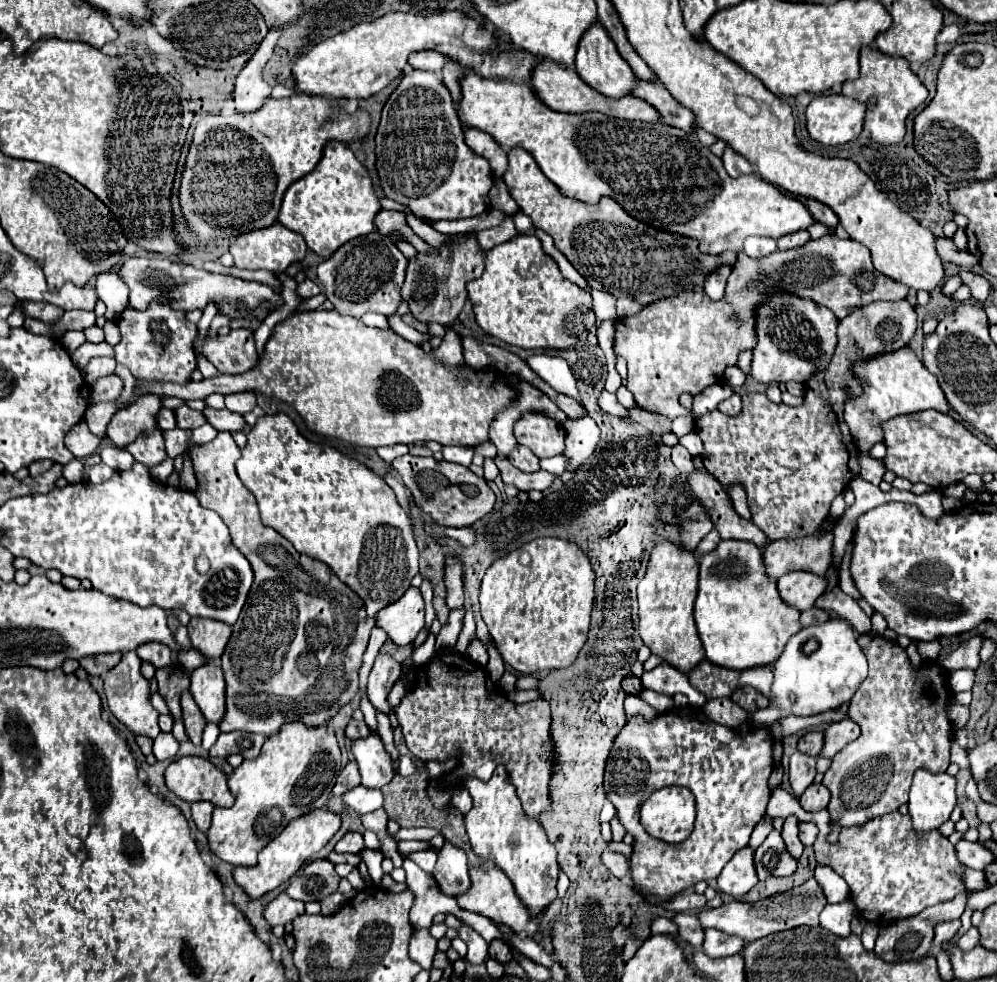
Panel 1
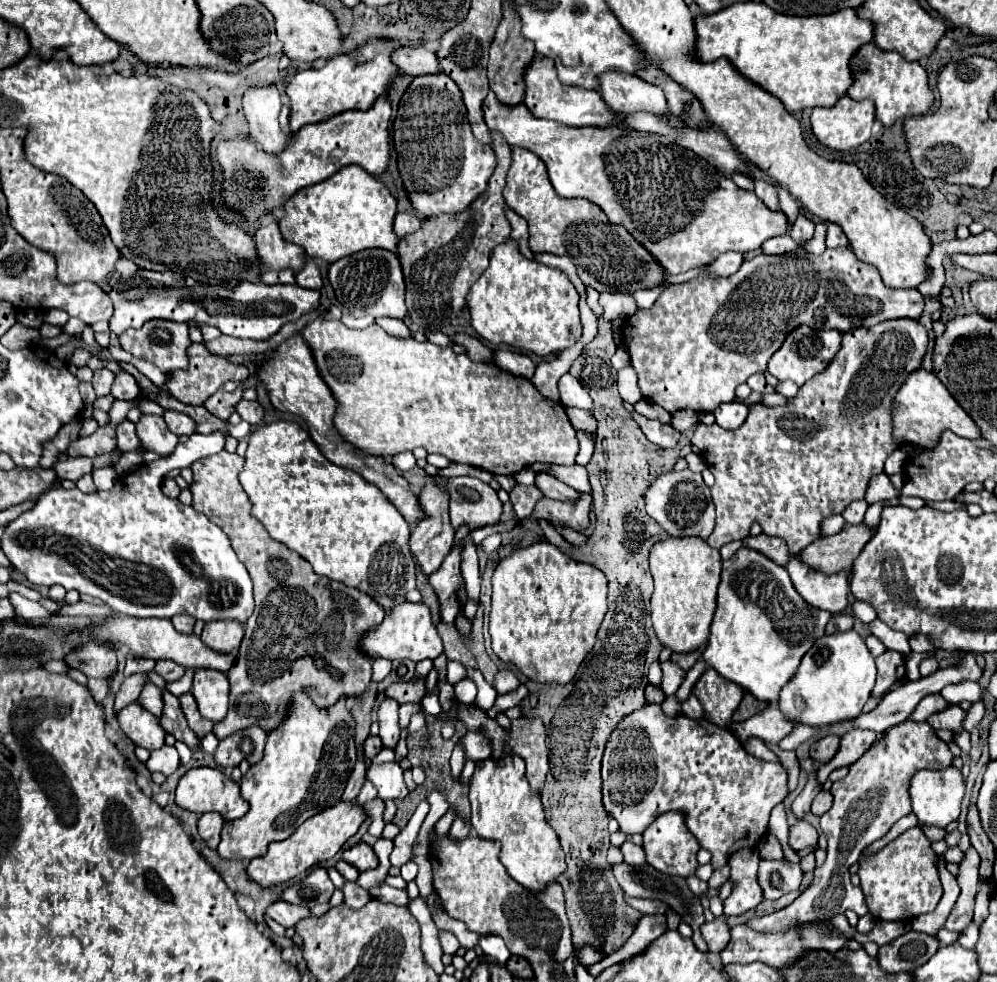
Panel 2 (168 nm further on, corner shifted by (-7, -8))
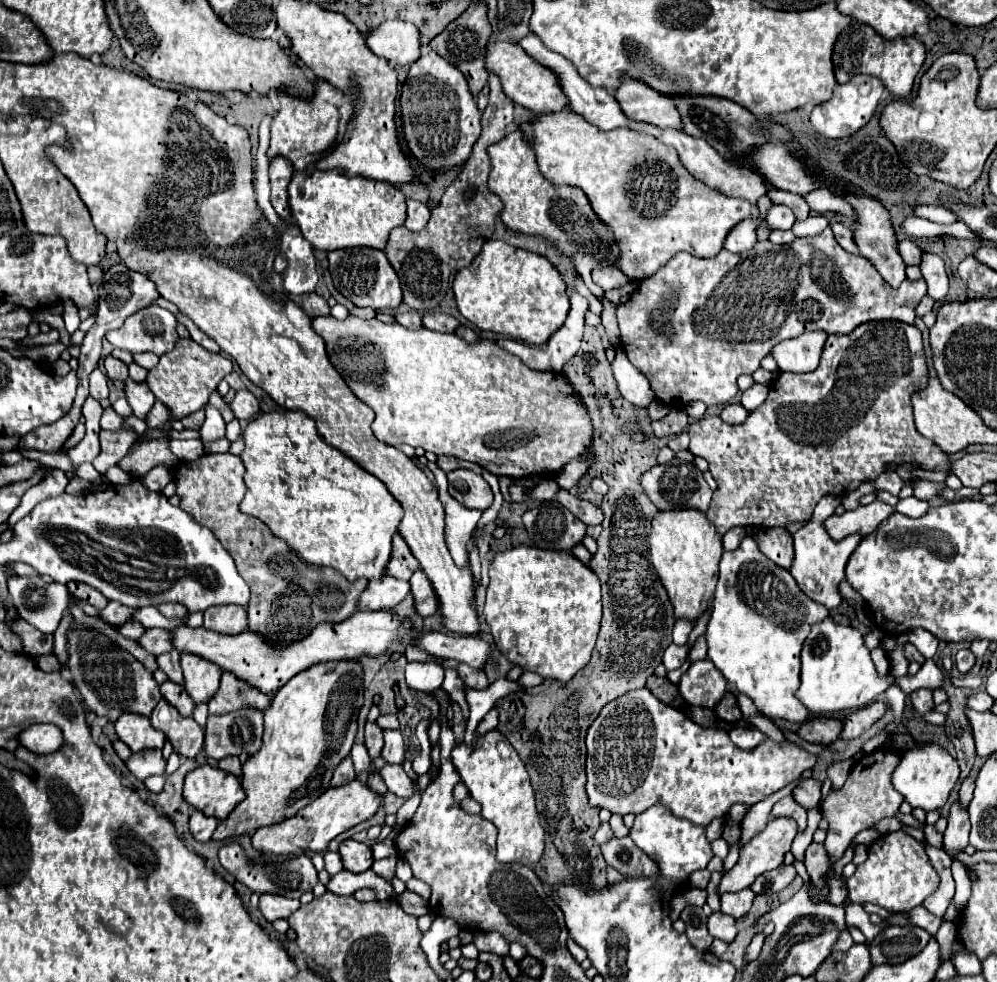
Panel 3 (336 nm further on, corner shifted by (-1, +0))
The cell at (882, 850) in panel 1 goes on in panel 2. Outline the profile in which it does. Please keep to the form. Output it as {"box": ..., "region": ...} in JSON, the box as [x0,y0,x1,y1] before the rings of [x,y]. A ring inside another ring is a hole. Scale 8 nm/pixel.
{"box":[857,827,943,921],"region":[[[921,827],[907,829],[881,851],[861,861],[857,875],[861,877],[869,913],[879,921],[911,921],[923,913],[931,913],[943,895],[935,867],[935,851]]]}

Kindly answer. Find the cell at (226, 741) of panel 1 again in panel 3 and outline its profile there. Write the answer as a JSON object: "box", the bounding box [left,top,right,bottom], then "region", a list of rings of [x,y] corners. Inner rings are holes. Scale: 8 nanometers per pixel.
{"box":[205,709,263,759],"region":[[[239,709],[227,715],[209,715],[205,727],[205,753],[211,759],[225,759],[229,755],[253,755],[259,751],[263,735],[263,711]]]}

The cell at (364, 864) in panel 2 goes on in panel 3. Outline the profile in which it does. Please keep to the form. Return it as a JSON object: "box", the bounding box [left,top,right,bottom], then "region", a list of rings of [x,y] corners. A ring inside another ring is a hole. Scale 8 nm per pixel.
{"box":[339,839,373,873],"region":[[[345,839],[339,847],[339,855],[343,859],[343,867],[351,873],[363,873],[373,863],[373,853],[369,845],[359,843],[355,839]]]}

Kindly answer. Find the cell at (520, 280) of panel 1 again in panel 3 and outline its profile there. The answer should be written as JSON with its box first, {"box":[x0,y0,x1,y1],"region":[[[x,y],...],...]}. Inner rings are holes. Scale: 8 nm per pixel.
{"box":[453,241,569,345],"region":[[[487,241],[477,255],[477,267],[461,269],[453,281],[459,313],[481,331],[491,331],[541,345],[569,315],[567,285],[553,263],[531,251],[515,249],[505,241]]]}

